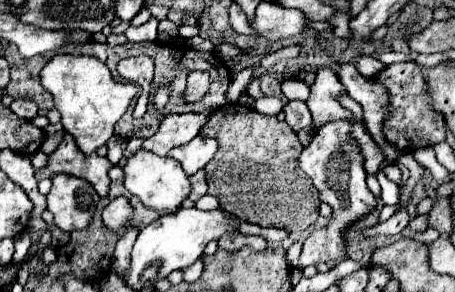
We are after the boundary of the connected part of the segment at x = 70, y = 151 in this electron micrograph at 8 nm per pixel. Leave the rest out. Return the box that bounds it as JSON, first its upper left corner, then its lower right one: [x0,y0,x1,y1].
[35,131,113,197]

